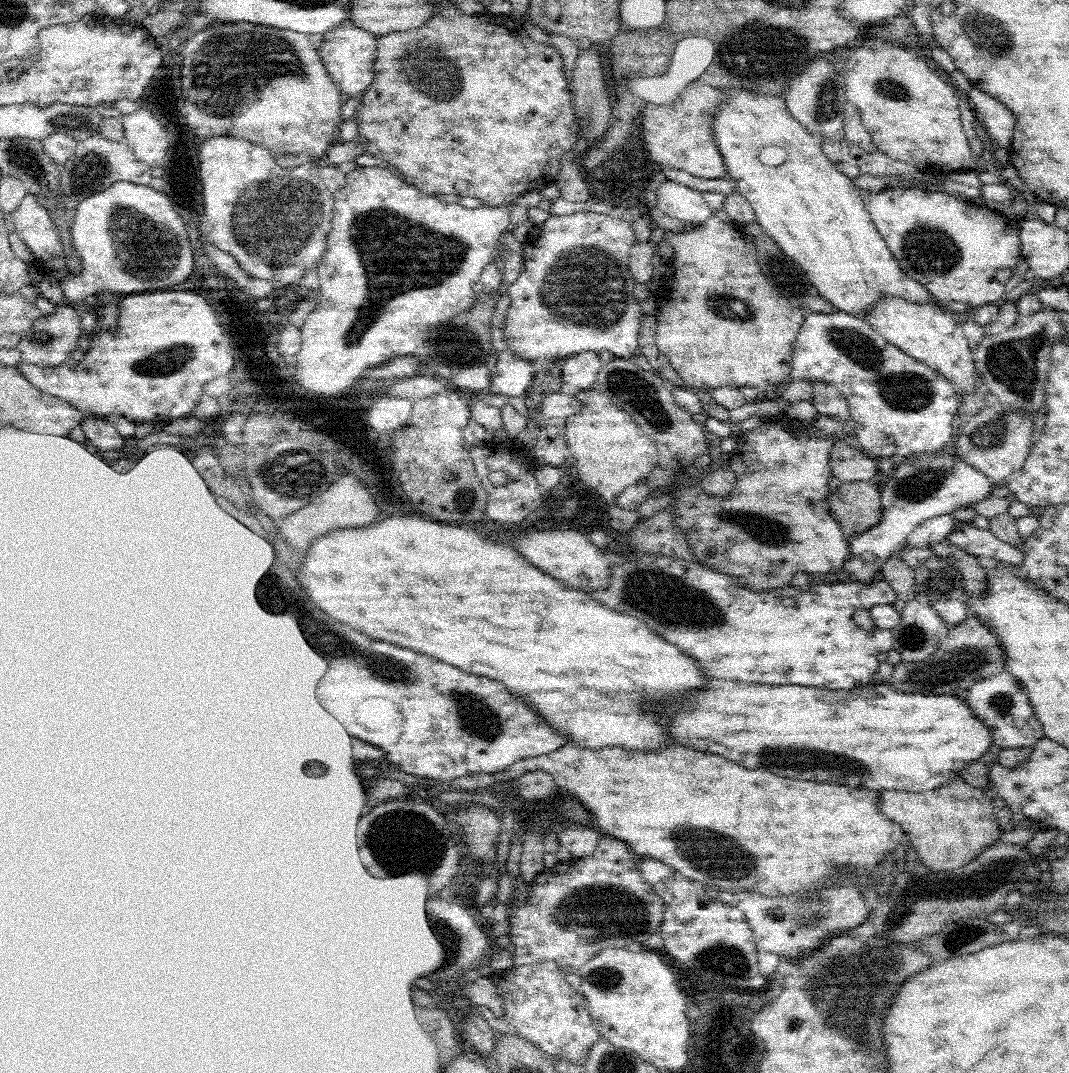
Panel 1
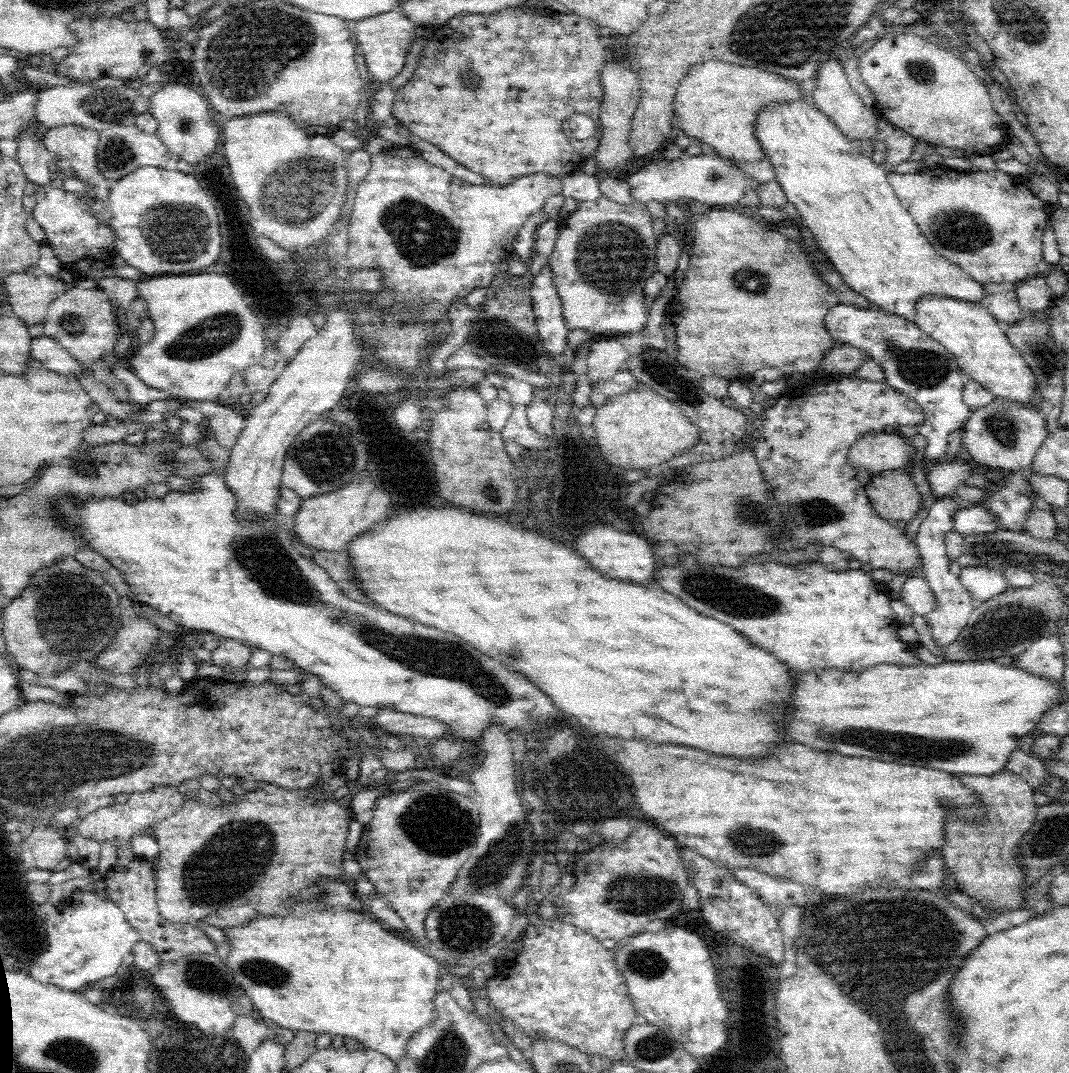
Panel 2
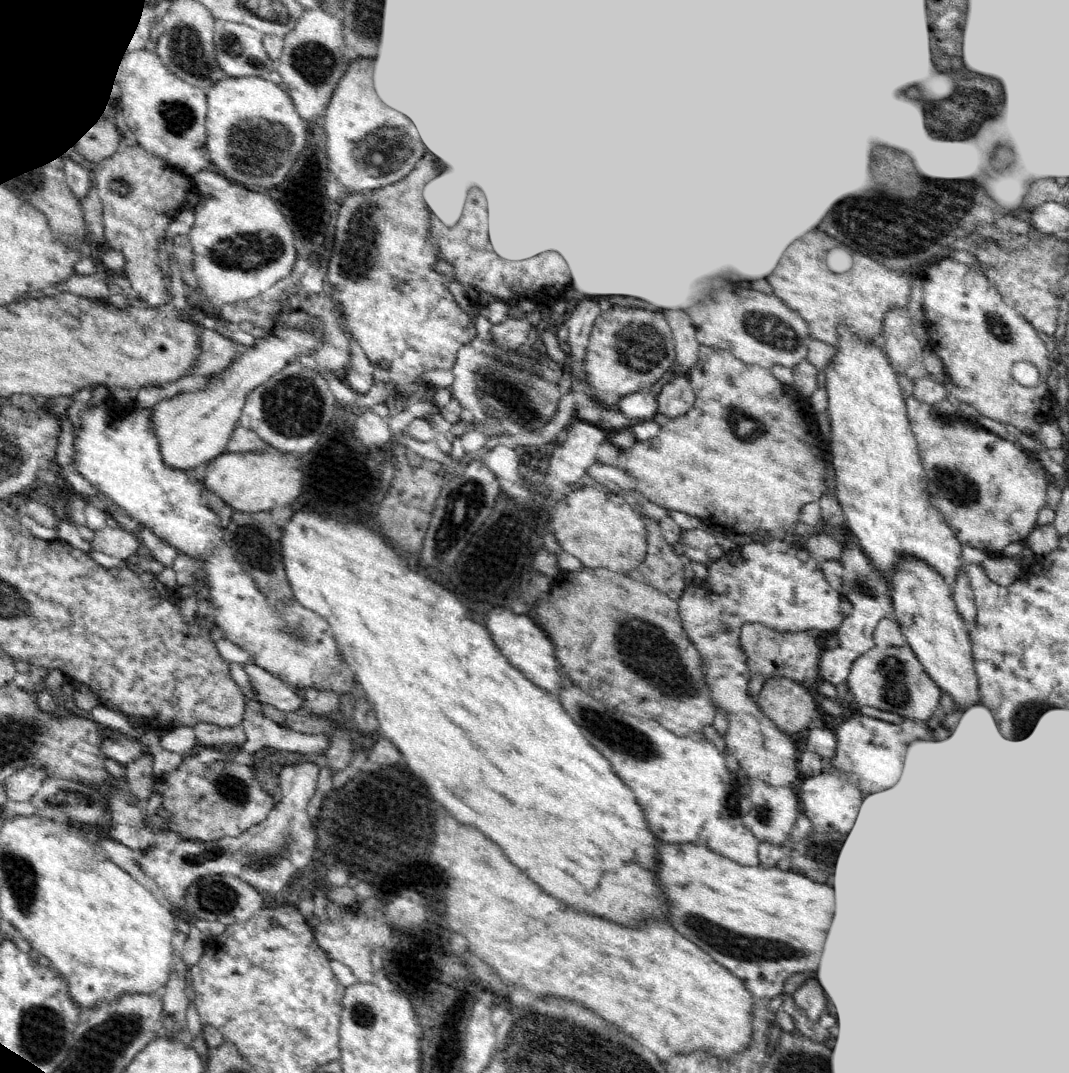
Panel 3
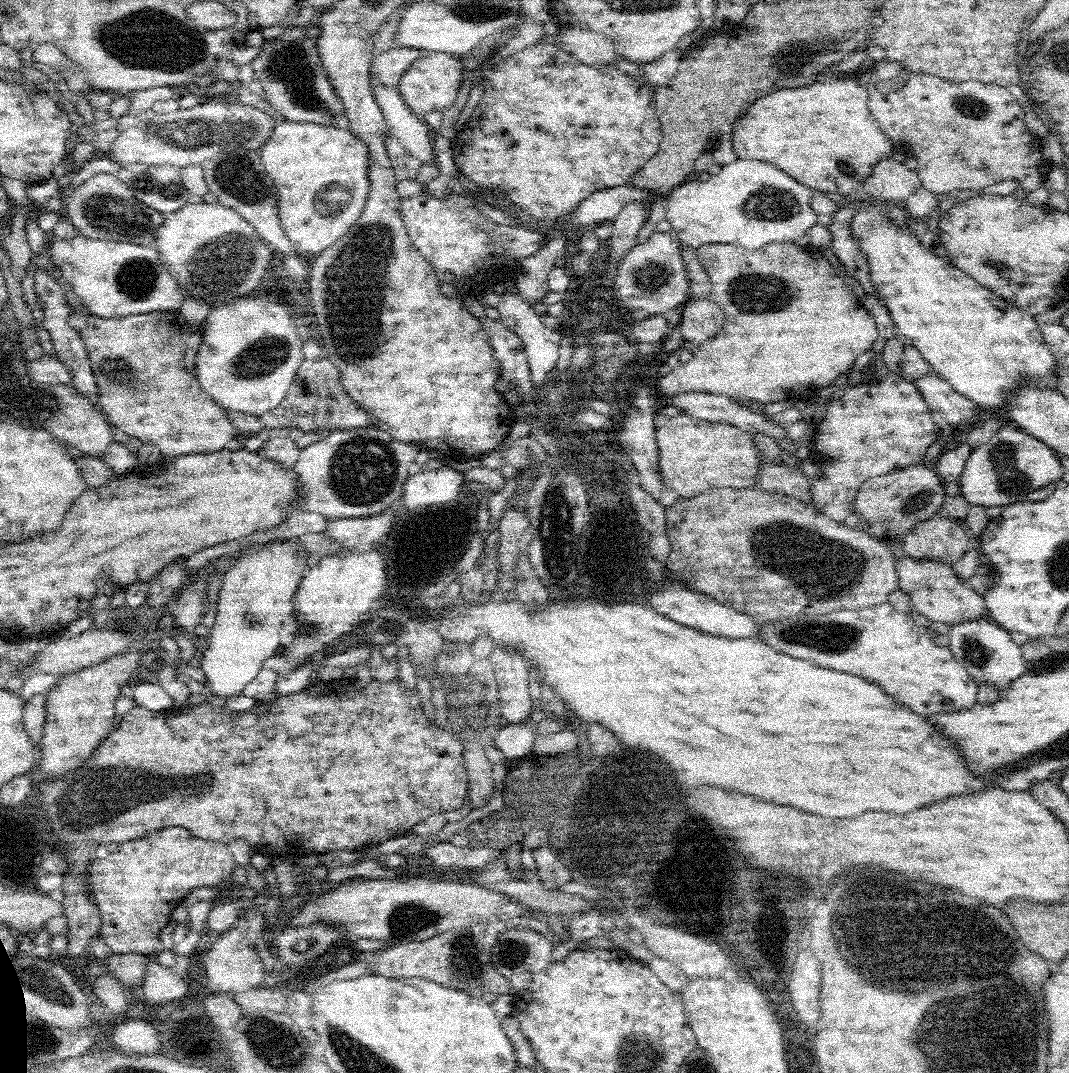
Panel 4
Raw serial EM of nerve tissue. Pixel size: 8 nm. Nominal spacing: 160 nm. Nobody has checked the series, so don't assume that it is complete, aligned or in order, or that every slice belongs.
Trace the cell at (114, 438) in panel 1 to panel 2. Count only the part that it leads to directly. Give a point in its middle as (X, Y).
(107, 401)

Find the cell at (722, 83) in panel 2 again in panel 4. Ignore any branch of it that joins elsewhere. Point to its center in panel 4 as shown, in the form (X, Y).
(823, 136)

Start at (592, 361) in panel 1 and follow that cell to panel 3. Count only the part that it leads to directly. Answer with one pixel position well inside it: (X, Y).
(570, 463)

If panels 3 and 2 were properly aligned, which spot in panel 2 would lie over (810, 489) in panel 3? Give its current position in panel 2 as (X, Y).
(835, 305)

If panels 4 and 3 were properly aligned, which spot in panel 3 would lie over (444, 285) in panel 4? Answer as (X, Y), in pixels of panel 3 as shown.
(457, 271)

